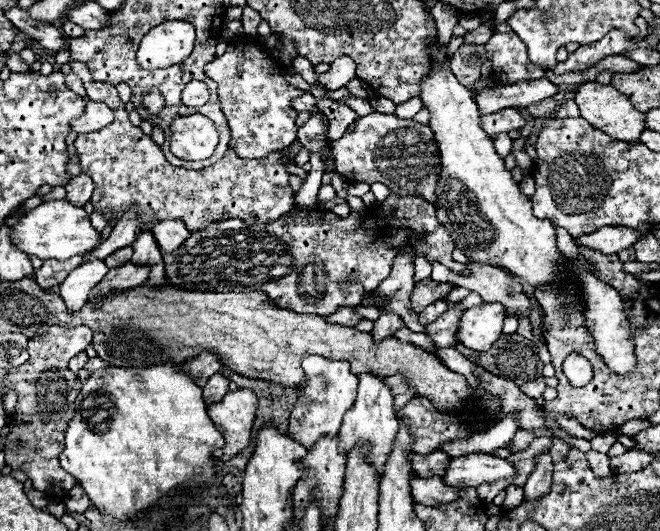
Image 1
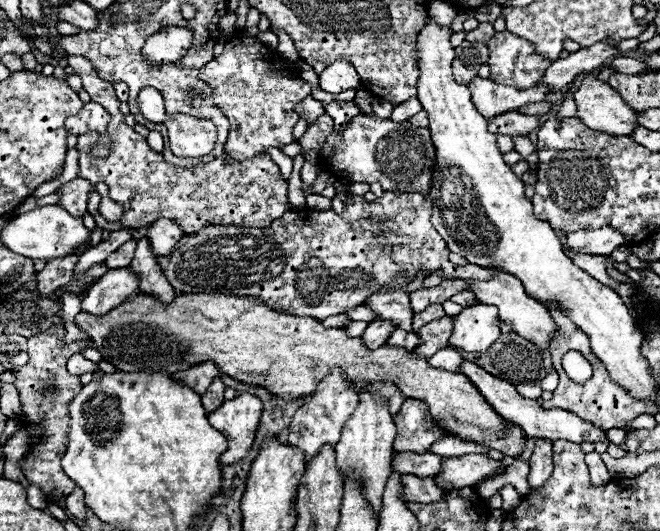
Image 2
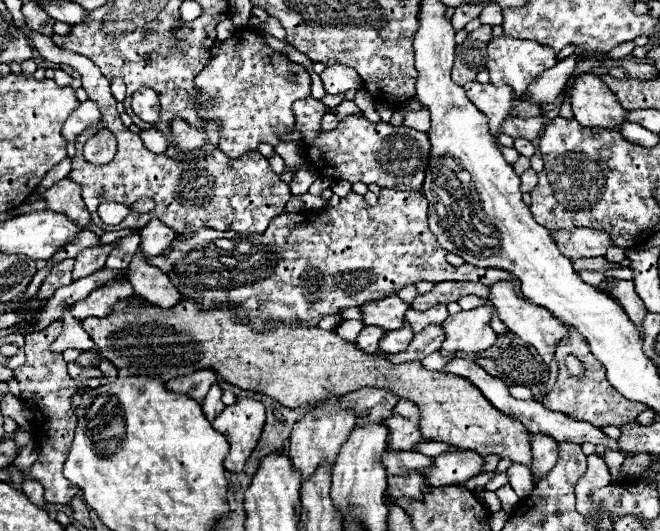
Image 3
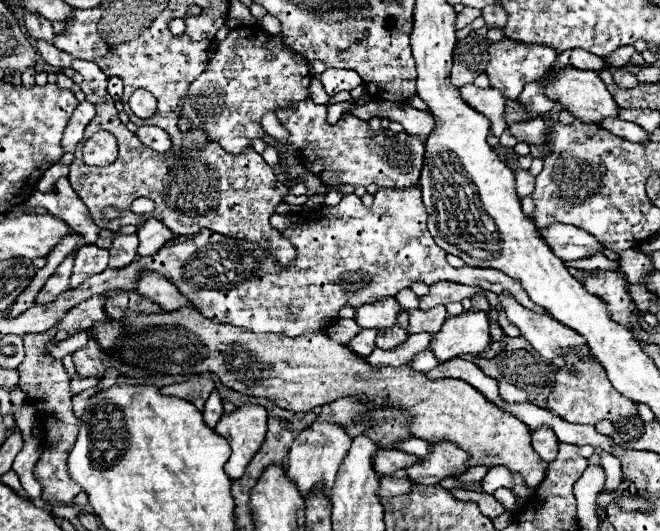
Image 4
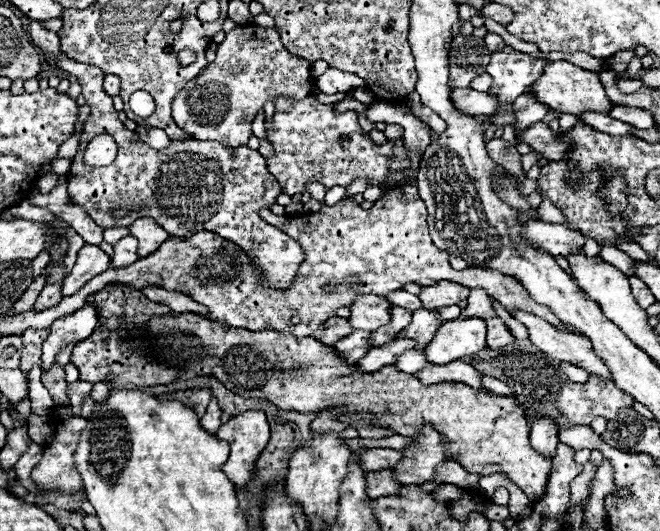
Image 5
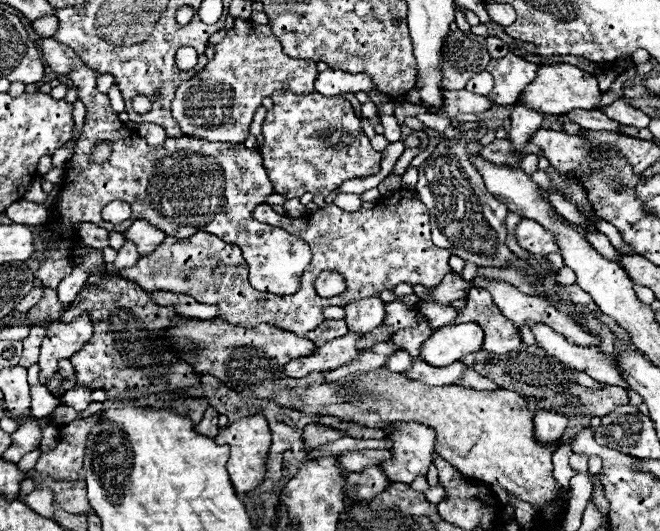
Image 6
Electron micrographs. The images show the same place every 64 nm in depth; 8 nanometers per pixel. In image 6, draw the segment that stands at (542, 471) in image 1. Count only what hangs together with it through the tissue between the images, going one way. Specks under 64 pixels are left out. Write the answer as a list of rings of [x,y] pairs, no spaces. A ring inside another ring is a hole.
[[[538,410],[534,414],[536,440],[544,442],[544,444],[558,442],[564,428],[568,426],[568,420],[570,418],[566,414],[558,414],[558,412],[550,412],[550,410]]]

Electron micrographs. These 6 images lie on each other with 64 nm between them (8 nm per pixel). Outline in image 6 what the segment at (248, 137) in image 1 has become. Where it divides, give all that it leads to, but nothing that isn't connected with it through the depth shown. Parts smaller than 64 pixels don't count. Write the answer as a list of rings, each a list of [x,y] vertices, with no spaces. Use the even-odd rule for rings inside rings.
[[[234,20],[224,40],[214,46],[214,58],[192,80],[186,80],[176,90],[172,100],[172,116],[186,136],[210,142],[240,144],[248,138],[248,128],[262,98],[276,90],[292,90],[308,94],[318,78],[314,60],[296,60],[282,52],[270,26]]]

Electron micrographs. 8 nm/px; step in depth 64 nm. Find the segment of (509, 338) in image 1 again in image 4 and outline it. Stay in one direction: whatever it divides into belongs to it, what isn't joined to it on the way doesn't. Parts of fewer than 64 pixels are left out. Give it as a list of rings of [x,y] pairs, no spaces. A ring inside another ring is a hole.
[[[506,336],[502,342],[490,344],[484,352],[480,352],[476,356],[464,356],[464,358],[474,362],[486,376],[496,378],[500,382],[510,382],[512,386],[518,386],[520,390],[526,390],[536,406],[544,406],[546,408],[546,396],[554,386],[556,368],[552,366],[552,362],[544,360],[524,338]]]

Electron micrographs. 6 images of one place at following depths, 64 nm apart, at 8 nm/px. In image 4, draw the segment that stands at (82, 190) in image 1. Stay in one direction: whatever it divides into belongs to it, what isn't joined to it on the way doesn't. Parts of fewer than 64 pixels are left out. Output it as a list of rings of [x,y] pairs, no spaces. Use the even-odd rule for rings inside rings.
[[[60,178],[54,186],[52,192],[42,194],[42,192],[34,192],[28,200],[28,206],[38,206],[38,208],[46,208],[52,216],[64,220],[76,234],[84,236],[88,244],[94,244],[100,236],[100,228],[94,224],[94,220],[88,214],[88,208],[82,204],[82,200],[76,196],[76,192],[70,188],[68,178]]]

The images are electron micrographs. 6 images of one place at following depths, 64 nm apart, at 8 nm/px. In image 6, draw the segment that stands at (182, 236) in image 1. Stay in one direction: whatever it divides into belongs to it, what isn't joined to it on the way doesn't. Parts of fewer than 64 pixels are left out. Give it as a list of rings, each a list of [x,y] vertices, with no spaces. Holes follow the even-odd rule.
[[[136,220],[126,232],[124,232],[124,238],[134,242],[140,256],[148,256],[152,254],[160,242],[164,242],[166,234],[156,230],[152,224],[148,224],[146,220]]]

